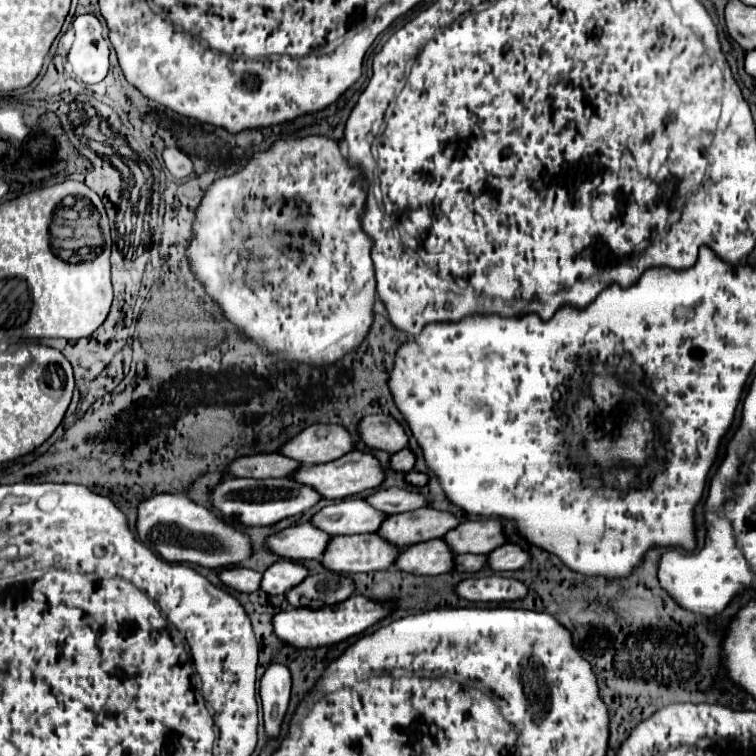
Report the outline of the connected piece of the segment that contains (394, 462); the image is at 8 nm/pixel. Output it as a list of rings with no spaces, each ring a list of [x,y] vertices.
[[[402,449],[390,457],[390,469],[392,471],[408,473],[408,471],[412,471],[412,467],[414,467],[414,455],[408,449]]]

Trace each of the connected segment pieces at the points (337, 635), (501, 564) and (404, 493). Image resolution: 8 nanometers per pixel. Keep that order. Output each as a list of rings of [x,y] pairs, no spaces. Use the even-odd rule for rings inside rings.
[[[354,593],[346,601],[336,603],[332,607],[320,607],[320,609],[298,607],[298,609],[278,611],[272,617],[272,627],[274,627],[274,635],[280,641],[284,641],[288,645],[294,645],[298,649],[314,649],[314,647],[322,647],[322,645],[340,643],[340,641],[344,641],[352,635],[358,635],[358,633],[366,631],[370,625],[374,625],[376,621],[386,617],[388,611],[390,611],[390,605],[370,601],[370,599]]]
[[[512,543],[496,547],[486,557],[488,557],[486,569],[490,569],[490,571],[514,571],[514,569],[520,569],[528,563],[528,553]]]
[[[388,489],[388,491],[376,491],[366,497],[366,501],[374,507],[380,509],[386,515],[392,513],[404,513],[404,511],[414,511],[418,507],[426,505],[426,497],[420,495],[414,489]]]

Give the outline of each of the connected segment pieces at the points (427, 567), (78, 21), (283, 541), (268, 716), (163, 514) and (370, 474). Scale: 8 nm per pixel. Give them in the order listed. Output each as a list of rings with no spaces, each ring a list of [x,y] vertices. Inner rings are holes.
[[[430,539],[400,549],[394,567],[412,575],[440,575],[452,571],[452,557],[454,553],[442,539]]]
[[[92,13],[76,17],[74,19],[74,31],[76,31],[76,39],[74,39],[74,45],[68,53],[68,61],[70,61],[72,69],[82,83],[100,83],[108,73],[110,47],[108,47],[108,41],[104,39],[104,35],[102,35],[102,25],[100,25],[98,17],[92,15]]]
[[[300,523],[266,537],[266,547],[270,553],[278,557],[300,561],[300,559],[320,559],[328,541],[330,541],[328,533],[322,533],[316,527],[312,529],[312,525],[308,523]]]
[[[270,663],[260,677],[260,699],[268,737],[276,737],[290,701],[290,671],[282,663]]]
[[[158,493],[148,497],[148,501],[140,501],[136,531],[138,539],[146,547],[172,563],[198,563],[208,569],[222,569],[252,555],[250,541],[242,531],[224,523],[210,509],[196,505],[188,497],[176,493]]]
[[[352,451],[340,459],[328,461],[324,465],[310,465],[310,467],[302,465],[300,473],[292,473],[290,479],[300,481],[302,485],[312,485],[312,489],[316,489],[324,499],[346,499],[346,497],[362,493],[364,489],[372,489],[372,487],[380,485],[384,479],[384,473],[382,473],[378,461],[370,453]]]

